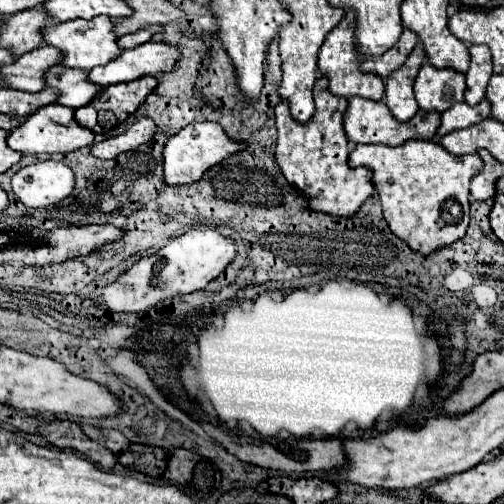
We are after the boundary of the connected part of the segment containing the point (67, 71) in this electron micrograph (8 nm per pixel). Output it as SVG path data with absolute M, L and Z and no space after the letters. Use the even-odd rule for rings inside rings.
M63 64L49 70L45 80L47 80L47 86L57 88L61 92L61 96L57 98L57 104L63 104L69 108L85 106L103 90L103 86L89 80L87 70L67 68Z

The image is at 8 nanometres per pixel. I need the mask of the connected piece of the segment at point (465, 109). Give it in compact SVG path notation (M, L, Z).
M483 98L477 106L469 106L467 102L451 106L449 110L445 110L445 114L441 114L441 126L439 126L435 140L443 138L445 134L449 134L453 130L473 126L473 124L485 120L489 114L491 114L491 104L487 102L487 98Z

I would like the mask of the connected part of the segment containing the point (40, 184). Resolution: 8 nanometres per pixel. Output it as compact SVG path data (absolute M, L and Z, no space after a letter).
M45 160L21 168L13 180L15 196L29 208L49 208L75 188L75 174L65 162Z

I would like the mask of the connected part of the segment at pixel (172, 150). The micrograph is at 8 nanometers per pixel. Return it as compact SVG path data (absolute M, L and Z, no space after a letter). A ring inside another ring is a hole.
M195 122L185 126L181 132L177 132L163 150L163 162L165 162L165 182L171 186L181 184L193 184L199 182L201 176L215 164L221 164L229 156L245 150L247 144L233 140L227 136L227 132L217 122Z

